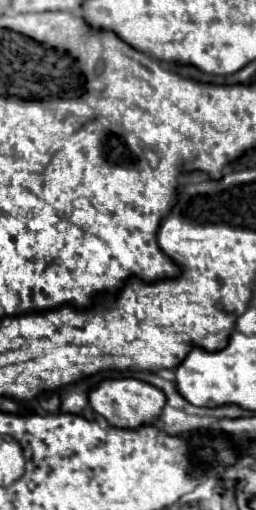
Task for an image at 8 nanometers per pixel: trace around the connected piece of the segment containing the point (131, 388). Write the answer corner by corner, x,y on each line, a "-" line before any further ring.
106,378
90,390
88,402
96,414
108,420
108,424
116,428
138,428
142,424
152,424
158,420
160,410
166,404
166,396
162,390
136,378

